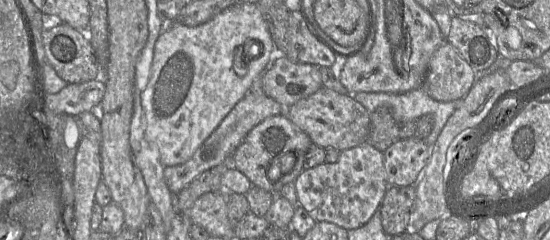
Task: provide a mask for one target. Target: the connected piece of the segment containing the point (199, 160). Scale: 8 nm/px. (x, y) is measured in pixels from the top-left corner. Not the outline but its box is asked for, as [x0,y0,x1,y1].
[163,92,285,195]

